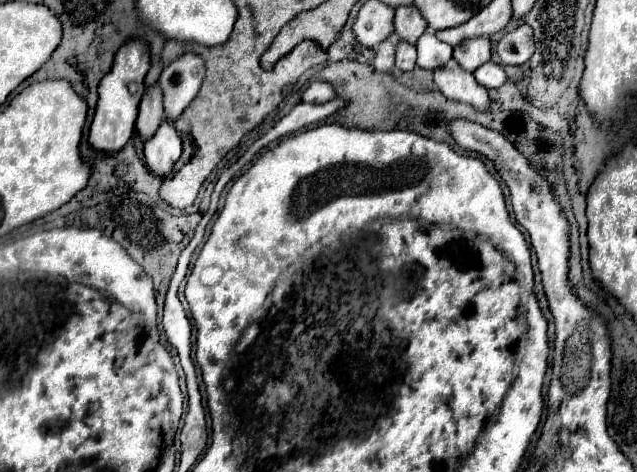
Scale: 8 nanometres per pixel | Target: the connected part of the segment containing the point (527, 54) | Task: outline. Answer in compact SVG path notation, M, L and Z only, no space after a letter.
M521 24L513 32L505 34L497 46L501 64L511 64L511 66L525 64L533 56L533 52L535 52L535 42L531 34L531 26L527 24Z

